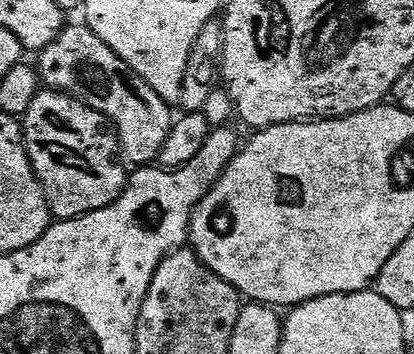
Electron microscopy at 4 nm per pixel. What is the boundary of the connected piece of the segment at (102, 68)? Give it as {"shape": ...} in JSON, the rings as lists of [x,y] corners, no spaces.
{"shape":[[[82,23],[64,27],[56,40],[43,51],[38,53],[37,71],[40,81],[52,92],[66,92],[75,100],[82,100],[87,107],[100,112],[105,119],[110,120],[115,134],[119,138],[119,146],[124,157],[132,160],[132,165],[147,166],[158,161],[161,146],[165,146],[165,138],[169,138],[169,130],[173,123],[171,116],[172,105],[162,100],[155,91],[145,83],[141,77],[131,71],[131,67],[121,59],[93,30]]]}

